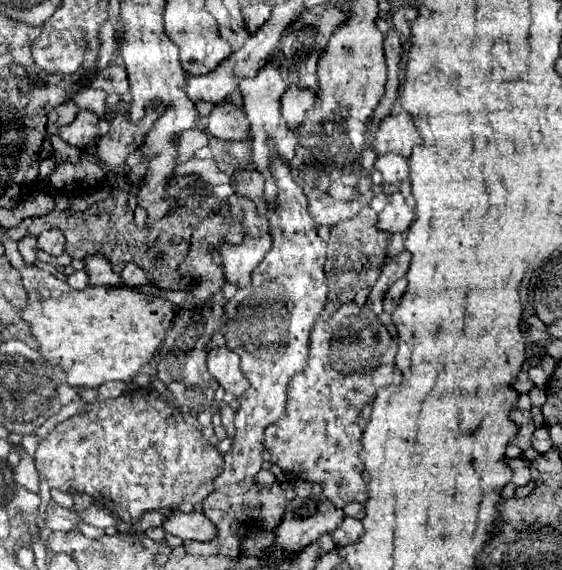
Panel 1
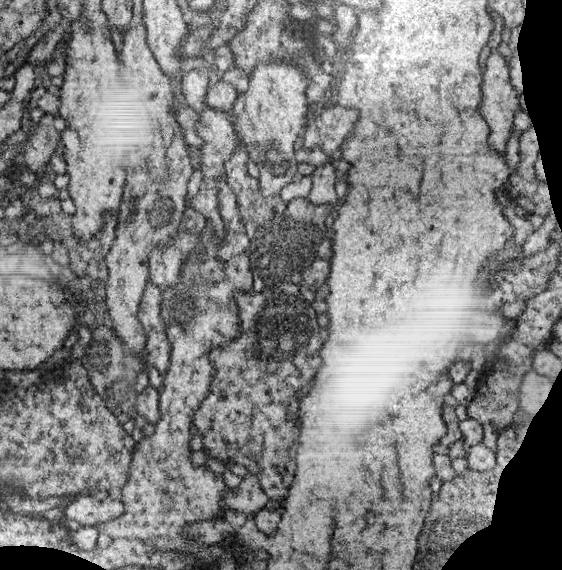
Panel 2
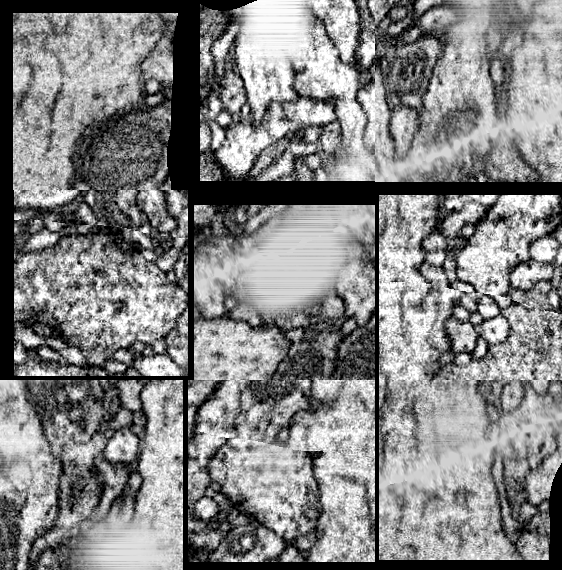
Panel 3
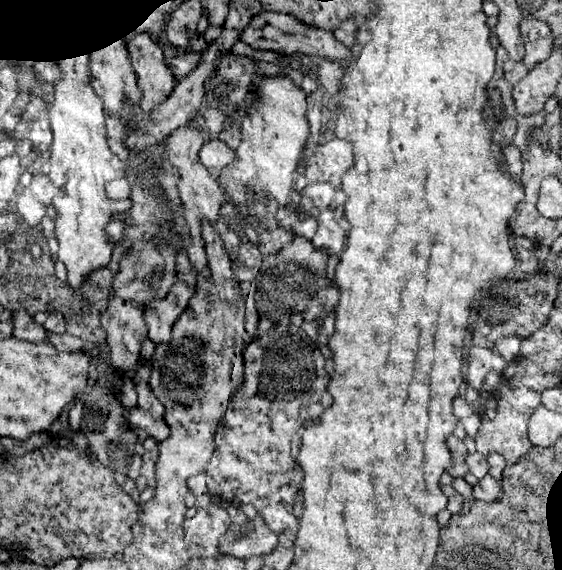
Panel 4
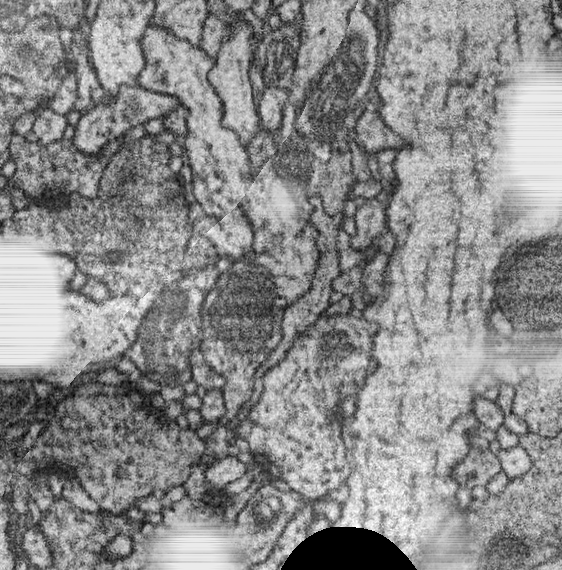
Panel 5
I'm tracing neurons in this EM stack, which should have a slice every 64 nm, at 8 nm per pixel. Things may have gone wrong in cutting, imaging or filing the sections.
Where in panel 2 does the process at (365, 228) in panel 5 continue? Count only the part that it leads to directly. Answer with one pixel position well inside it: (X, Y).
(324, 178)

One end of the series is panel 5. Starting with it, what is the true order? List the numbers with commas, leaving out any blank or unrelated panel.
5, 3, 1, 4, 2

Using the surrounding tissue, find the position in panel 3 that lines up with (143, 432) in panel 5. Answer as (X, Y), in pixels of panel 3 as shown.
(131, 285)

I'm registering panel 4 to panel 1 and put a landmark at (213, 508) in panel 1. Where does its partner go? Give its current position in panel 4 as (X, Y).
(135, 559)

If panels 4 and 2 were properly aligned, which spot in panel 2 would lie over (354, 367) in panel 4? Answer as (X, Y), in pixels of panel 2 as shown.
(347, 332)

